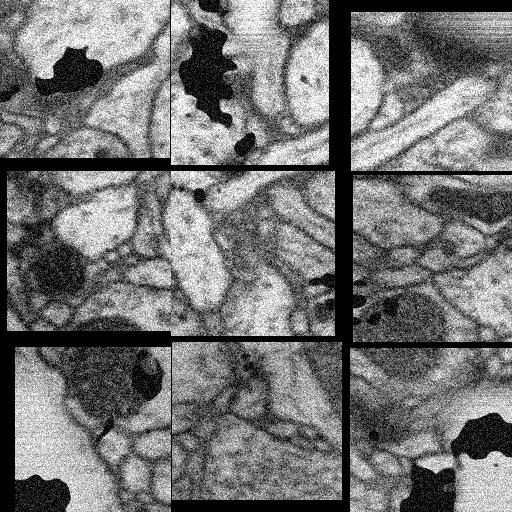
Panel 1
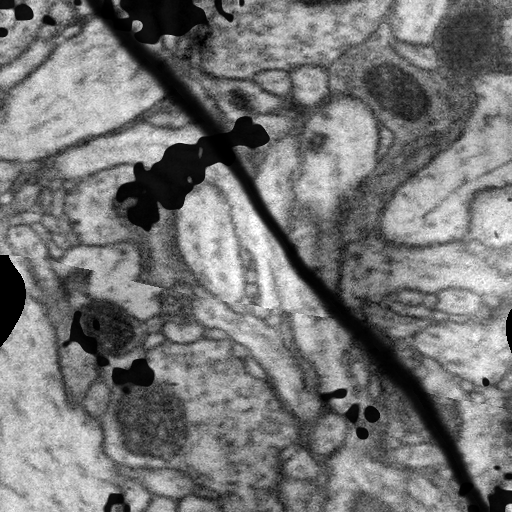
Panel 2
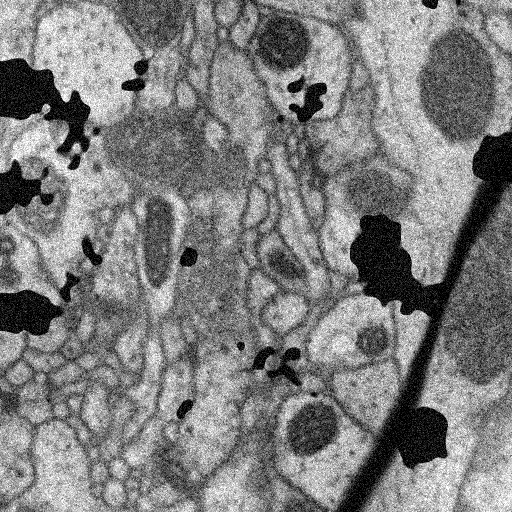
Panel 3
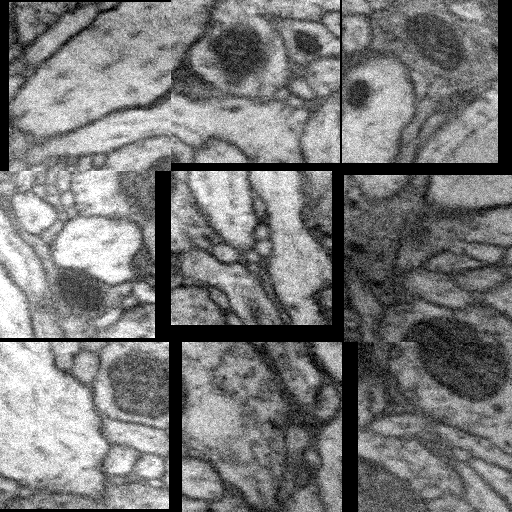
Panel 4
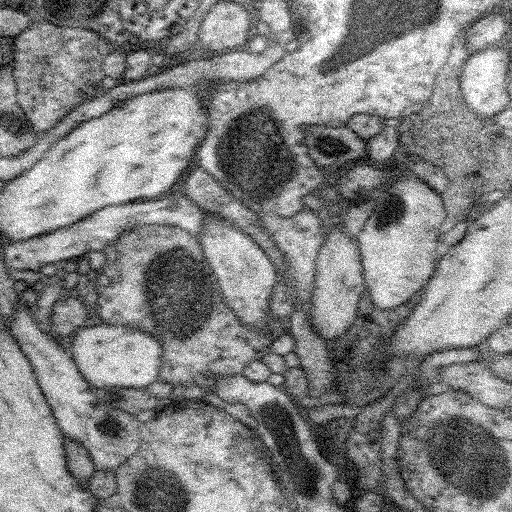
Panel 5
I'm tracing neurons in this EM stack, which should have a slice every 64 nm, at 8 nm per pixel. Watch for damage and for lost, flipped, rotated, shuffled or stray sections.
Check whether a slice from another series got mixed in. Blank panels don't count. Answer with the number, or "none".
3

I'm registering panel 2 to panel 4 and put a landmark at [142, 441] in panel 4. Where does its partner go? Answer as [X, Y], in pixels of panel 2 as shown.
[148, 483]

